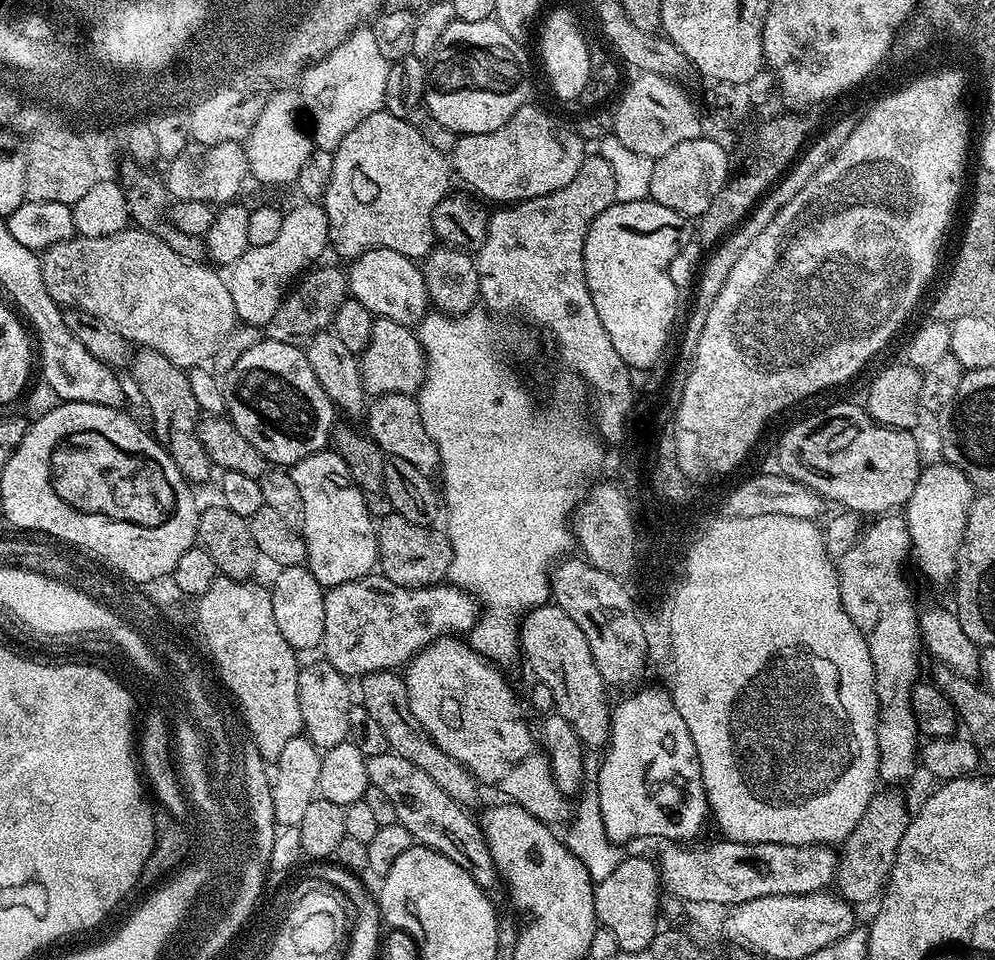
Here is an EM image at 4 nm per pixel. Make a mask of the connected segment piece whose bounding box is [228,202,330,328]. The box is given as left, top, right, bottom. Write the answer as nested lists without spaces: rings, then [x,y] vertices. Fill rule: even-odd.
[[[323,203],[300,204],[283,218],[277,240],[269,246],[248,248],[239,262],[231,267],[231,278],[228,278],[231,300],[235,304],[237,319],[247,327],[267,327],[284,296],[293,284],[317,263],[316,260],[325,251],[329,251],[328,215],[324,213]]]

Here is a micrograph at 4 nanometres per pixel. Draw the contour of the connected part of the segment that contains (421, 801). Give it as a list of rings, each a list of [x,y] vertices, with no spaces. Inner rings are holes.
[[[391,750],[382,754],[374,754],[366,759],[366,774],[369,784],[378,786],[394,802],[396,823],[406,826],[410,830],[413,841],[417,845],[432,848],[438,854],[450,858],[450,862],[458,862],[474,882],[485,890],[492,890],[498,884],[494,860],[488,850],[488,843],[484,838],[479,823],[468,817],[469,809],[463,804],[454,802],[426,770],[418,770],[414,762],[406,762],[398,753]]]

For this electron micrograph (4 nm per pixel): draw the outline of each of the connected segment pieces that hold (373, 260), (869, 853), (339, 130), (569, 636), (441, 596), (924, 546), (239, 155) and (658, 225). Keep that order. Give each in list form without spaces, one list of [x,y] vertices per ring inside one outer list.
[[[371,248],[355,257],[346,268],[348,290],[351,299],[362,302],[373,317],[390,318],[399,324],[419,325],[430,311],[430,301],[426,290],[424,269],[417,261],[398,254],[398,250]]]
[[[900,790],[877,791],[870,806],[866,806],[866,814],[862,814],[862,818],[858,818],[858,826],[854,826],[854,830],[850,830],[850,834],[844,839],[842,847],[839,849],[840,861],[836,867],[834,888],[841,899],[852,906],[859,906],[858,904],[870,903],[872,899],[873,903],[883,893],[884,886],[888,883],[888,876],[891,874],[896,861],[896,851],[908,829],[909,819],[910,808],[908,812],[908,804],[904,801],[904,796]]]
[[[361,26],[328,56],[309,64],[298,80],[298,95],[303,111],[312,119],[310,135],[317,149],[335,150],[358,122],[384,108],[389,63],[378,50],[378,38],[374,38],[371,27]]]
[[[555,602],[541,604],[540,607],[531,609],[523,620],[518,628],[523,659],[528,659],[528,664],[532,667],[533,674],[536,675],[535,679],[539,683],[545,684],[550,690],[550,694],[554,694],[555,711],[562,718],[566,718],[566,722],[570,722],[570,726],[574,726],[574,734],[578,734],[580,743],[589,749],[596,747],[599,749],[605,743],[608,734],[610,700],[608,704],[608,696],[604,693],[606,685],[602,674],[598,674],[598,670],[594,666],[594,658],[590,654],[586,634],[582,634],[582,630],[578,630],[574,618],[570,618],[570,614],[566,614],[566,610],[562,610]]]
[[[369,574],[354,582],[342,582],[327,589],[324,594],[324,610],[323,659],[328,660],[334,670],[349,678],[359,678],[367,672],[399,669],[432,641],[449,634],[471,633],[478,619],[476,597],[451,582],[429,584],[426,588],[403,588],[382,574]]]
[[[947,462],[940,464],[925,463],[920,469],[920,477],[914,486],[914,494],[910,494],[902,515],[910,530],[910,542],[912,543],[911,555],[914,564],[921,568],[936,584],[944,584],[953,579],[956,574],[956,559],[960,557],[962,538],[966,534],[966,518],[970,514],[970,506],[974,499],[974,485],[958,466]]]
[[[222,142],[218,146],[193,147],[167,161],[168,173],[163,173],[164,185],[173,201],[206,200],[213,206],[233,203],[249,175],[248,154],[243,143]]]
[[[650,198],[642,201],[620,202],[611,204],[606,210],[599,212],[588,227],[586,242],[584,243],[584,273],[586,274],[586,286],[590,290],[590,298],[594,298],[594,310],[598,310],[598,318],[602,318],[602,326],[606,326],[606,334],[610,334],[610,342],[614,342],[614,350],[626,363],[629,369],[636,368],[651,369],[661,363],[660,355],[664,352],[664,347],[668,344],[668,335],[672,332],[672,319],[676,316],[676,284],[672,281],[672,276],[668,273],[668,267],[672,264],[672,259],[680,252],[680,247],[684,244],[684,239],[690,236],[690,224],[683,216],[679,216],[674,210],[666,210],[658,202]]]

